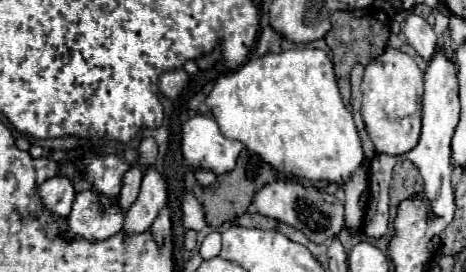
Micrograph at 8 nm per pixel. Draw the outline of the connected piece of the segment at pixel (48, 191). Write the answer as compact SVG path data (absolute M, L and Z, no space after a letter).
M49 178L45 180L39 190L37 190L37 196L43 204L43 208L55 218L55 220L61 220L61 218L67 218L69 212L71 212L71 202L73 202L73 196L75 196L75 190L73 190L73 184L67 180L67 178Z

